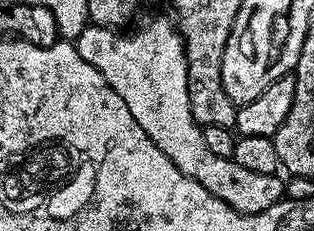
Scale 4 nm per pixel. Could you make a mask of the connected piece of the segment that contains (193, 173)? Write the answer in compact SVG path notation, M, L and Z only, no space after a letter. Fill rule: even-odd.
M155 16L136 32L127 31L131 30L88 26L74 41L74 46L81 58L85 58L93 70L106 76L115 92L121 94L125 106L129 106L129 114L137 118L137 126L153 138L165 158L169 158L181 174L193 178L193 182L201 182L209 194L221 198L221 202L233 206L238 212L257 214L284 199L285 192L278 175L253 174L253 170L244 170L231 158L217 158L217 154L205 146L203 129L193 118L189 106L183 38L172 17Z

